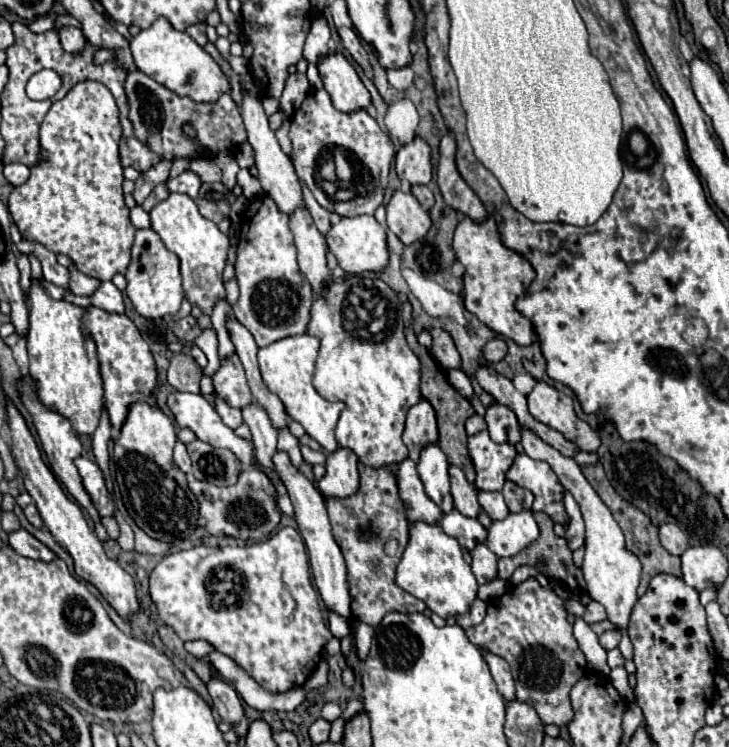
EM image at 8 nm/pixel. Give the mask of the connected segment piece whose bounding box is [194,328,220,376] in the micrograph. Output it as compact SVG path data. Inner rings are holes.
M206 328L196 340L194 344L206 354L208 358L208 366L204 368L204 374L212 376L218 368L220 368L220 358L218 358L218 338L216 338L216 330L214 328Z

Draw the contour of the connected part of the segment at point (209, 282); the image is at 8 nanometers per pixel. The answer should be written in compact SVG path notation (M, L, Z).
M170 194L150 212L152 228L158 232L168 250L180 258L180 272L184 280L184 292L190 304L198 306L206 316L212 314L216 302L226 298L222 270L228 256L230 240L218 230L218 226L198 212L196 202L188 194Z

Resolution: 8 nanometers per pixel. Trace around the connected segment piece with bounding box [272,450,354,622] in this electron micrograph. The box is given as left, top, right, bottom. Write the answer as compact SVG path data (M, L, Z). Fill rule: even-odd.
M276 450L276 454L272 456L272 464L280 476L280 480L284 482L286 490L288 490L288 496L294 504L294 510L296 510L296 524L300 528L300 534L304 538L304 544L308 548L308 558L310 558L310 568L312 568L312 574L314 574L314 582L318 586L318 592L326 604L326 608L350 622L354 622L354 616L352 616L352 610L350 610L350 604L352 604L352 596L348 592L348 580L346 580L346 564L344 564L344 558L342 558L342 552L340 552L340 546L336 544L336 540L332 538L332 528L328 524L328 512L324 508L324 498L322 494L318 492L318 488L296 468L292 466L290 458L286 452L280 452Z

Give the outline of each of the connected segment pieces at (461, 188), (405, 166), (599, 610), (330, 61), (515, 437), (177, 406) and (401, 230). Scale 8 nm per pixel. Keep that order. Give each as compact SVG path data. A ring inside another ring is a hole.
M446 134L440 142L440 162L438 162L438 186L444 202L462 212L474 222L484 222L488 218L480 198L464 182L456 168L456 140L454 134Z
M416 136L410 144L404 144L396 154L396 172L400 180L414 184L428 184L432 180L432 150Z
M590 602L588 606L586 606L586 612L584 612L584 616L582 616L588 624L594 624L594 622L602 622L602 620L606 620L606 610L604 610L604 606L602 604L598 604L598 602Z
M330 52L322 56L318 60L318 72L336 110L354 112L356 108L366 110L370 106L370 94L344 54Z
M494 402L492 406L488 406L488 410L486 410L486 424L488 424L488 432L490 432L492 440L496 440L496 442L516 444L520 440L518 418L504 404Z
M174 392L174 394L168 396L168 406L170 406L170 410L172 410L174 418L176 418L176 424L178 424L180 428L192 428L202 442L206 442L206 444L210 444L210 446L214 446L214 448L228 448L228 450L232 450L232 452L236 454L236 458L238 458L244 466L254 466L254 468L262 470L262 472L270 478L270 482L272 482L274 486L278 484L278 476L276 476L274 470L270 470L270 468L260 468L260 464L258 464L258 460L256 460L254 444L252 444L250 440L244 440L244 438L236 436L234 430L228 428L228 426L222 422L222 418L216 414L216 410L212 408L212 404L210 404L204 396L200 396L200 394L190 394L190 392Z
M396 190L386 206L388 228L404 242L412 244L420 240L430 228L430 216L420 206L420 202L410 194Z

